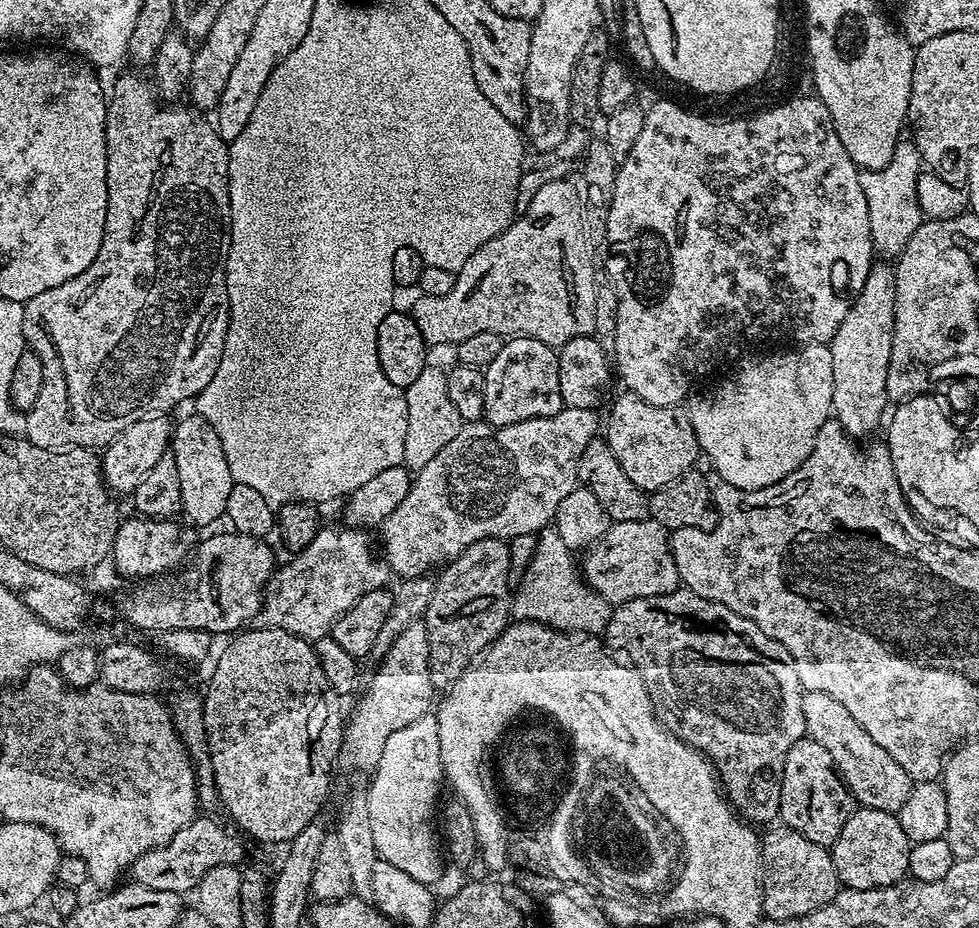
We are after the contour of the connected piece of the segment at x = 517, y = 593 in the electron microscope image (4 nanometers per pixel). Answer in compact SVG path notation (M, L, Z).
M554 528L541 531L536 540L534 556L528 564L517 590L515 587L511 602L511 615L517 620L534 621L548 628L563 632L582 632L585 635L601 635L613 605L584 583L574 568L573 551L566 546Z

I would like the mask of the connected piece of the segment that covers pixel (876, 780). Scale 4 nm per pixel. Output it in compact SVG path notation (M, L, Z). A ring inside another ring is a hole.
M805 692L802 714L807 739L818 742L818 746L823 746L830 754L837 772L848 785L853 801L861 808L898 814L914 787L914 781L908 777L906 770L902 770L902 766L898 766L898 762L894 762L894 758L890 758L890 754L886 754L886 750L882 750L882 746L878 746L878 742L874 742L866 730L862 730L862 726L858 726L858 722L854 722L850 713L839 702L834 702L830 694Z

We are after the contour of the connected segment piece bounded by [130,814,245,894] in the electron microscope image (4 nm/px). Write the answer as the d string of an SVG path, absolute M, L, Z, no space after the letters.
M197 815L196 819L182 826L182 830L178 830L178 834L174 834L174 838L166 842L166 846L152 848L142 854L142 858L132 863L131 879L150 890L185 894L191 888L192 891L199 889L202 878L206 878L206 874L214 866L239 865L244 856L245 841L231 827L223 828L208 816L211 815Z

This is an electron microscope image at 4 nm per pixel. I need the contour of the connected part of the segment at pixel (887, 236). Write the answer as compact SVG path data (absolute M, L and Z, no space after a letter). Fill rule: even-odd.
M902 138L895 146L895 158L882 171L863 171L860 175L863 194L871 212L870 228L873 247L893 258L902 254L909 240L922 226L923 213L917 200L917 180L922 161L915 141Z

